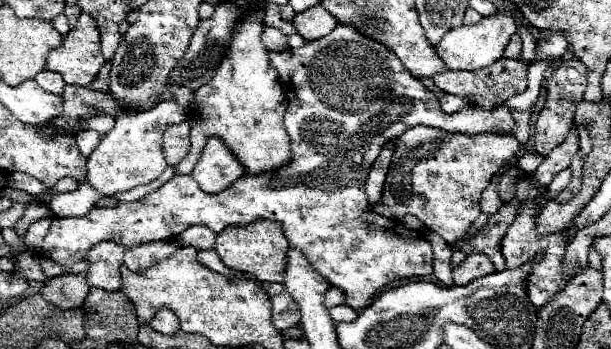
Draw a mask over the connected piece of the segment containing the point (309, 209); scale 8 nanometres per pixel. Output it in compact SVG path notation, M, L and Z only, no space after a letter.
M347 24L337 26L327 38L307 42L297 50L269 52L269 58L271 64L279 70L287 98L285 130L289 134L293 154L289 164L273 172L245 174L219 194L203 192L189 174L183 174L175 176L155 192L145 194L135 202L119 202L113 208L95 206L85 216L55 218L49 234L41 244L41 256L57 262L59 266L63 266L63 272L69 274L71 266L83 260L87 252L103 240L113 240L127 248L135 248L153 240L171 240L189 226L207 226L215 234L219 234L229 226L245 226L255 220L267 218L283 224L289 246L303 250L303 254L311 258L315 268L329 280L329 284L345 292L345 304L355 310L363 310L371 302L375 292L379 292L393 280L425 278L433 274L433 250L423 234L407 230L401 222L379 218L379 214L371 214L371 210L367 210L369 204L365 194L365 180L371 164L379 156L383 144L399 138L405 130L417 124L463 134L503 134L509 132L513 126L509 110L499 108L487 112L475 106L465 106L461 112L443 114L437 96L427 90L417 78L413 78L387 46L375 42L373 38L365 38L361 32L353 30L353 26Z

